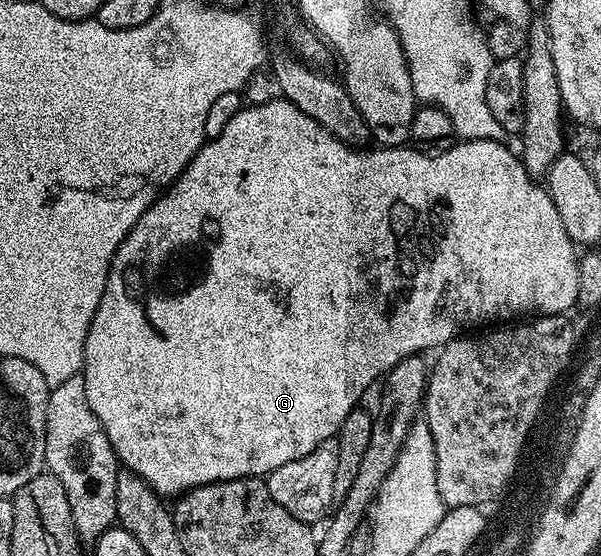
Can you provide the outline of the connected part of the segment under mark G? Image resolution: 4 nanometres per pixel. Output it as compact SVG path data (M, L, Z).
M274 96L271 102L262 102L259 106L246 106L243 110L236 111L223 124L222 131L213 138L214 135L202 143L196 156L184 168L182 175L174 181L174 185L158 195L158 199L144 211L140 220L136 220L132 232L128 232L128 236L120 244L110 265L104 296L100 296L100 304L96 308L96 316L92 316L92 324L88 328L88 336L84 344L84 364L81 375L84 380L84 390L88 392L88 404L92 407L92 412L96 412L96 420L100 420L110 441L110 447L114 450L114 455L118 458L119 463L136 476L140 476L157 494L181 496L188 490L194 490L198 486L207 486L213 482L227 482L233 478L256 478L271 474L273 470L280 468L280 464L288 464L288 460L300 460L300 456L308 456L308 452L312 452L312 448L324 444L324 440L335 437L340 424L344 424L344 416L348 416L348 412L355 410L361 403L358 401L365 396L366 389L374 381L375 385L400 360L426 352L422 350L432 349L431 351L433 351L435 348L441 348L452 339L459 337L463 328L478 328L481 327L478 326L481 322L490 321L490 324L498 324L503 320L522 320L527 316L565 315L570 312L566 310L579 305L578 259L580 254L576 249L576 244L570 239L568 232L564 232L560 212L556 212L556 204L552 204L549 190L541 181L535 180L528 173L521 157L515 151L513 154L506 142L459 140L443 154L424 154L421 150L415 150L406 144L374 148L378 150L355 148L346 146L339 138L332 136L332 132L328 132L320 123L312 120L312 116L300 112L300 108L296 108L296 104L292 104L287 98L281 96Z

